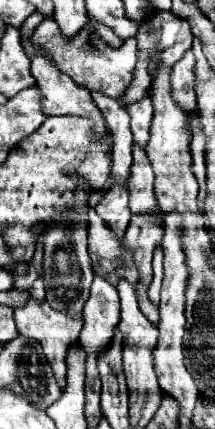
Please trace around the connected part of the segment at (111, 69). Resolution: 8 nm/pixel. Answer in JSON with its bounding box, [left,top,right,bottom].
[34,17,138,99]

